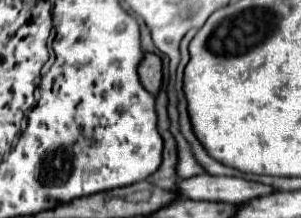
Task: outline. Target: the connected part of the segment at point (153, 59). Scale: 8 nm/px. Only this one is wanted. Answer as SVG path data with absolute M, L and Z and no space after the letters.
M146 52L140 66L138 66L138 76L142 86L150 92L150 94L158 94L158 88L162 84L162 60L156 54Z

